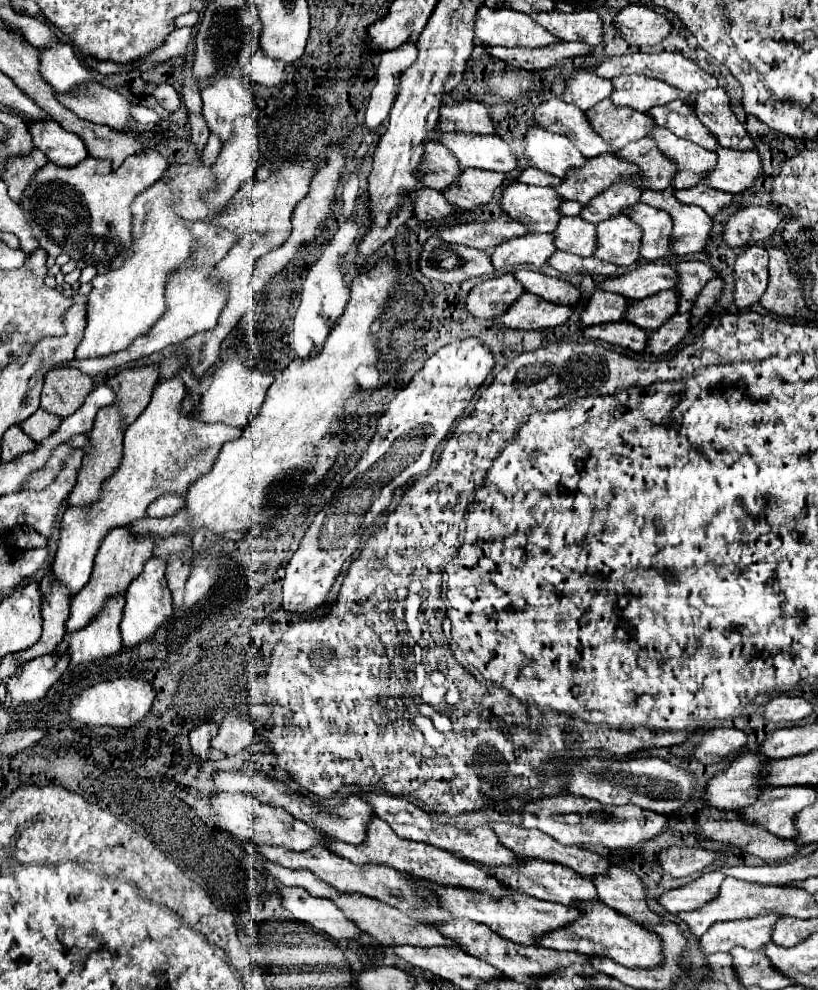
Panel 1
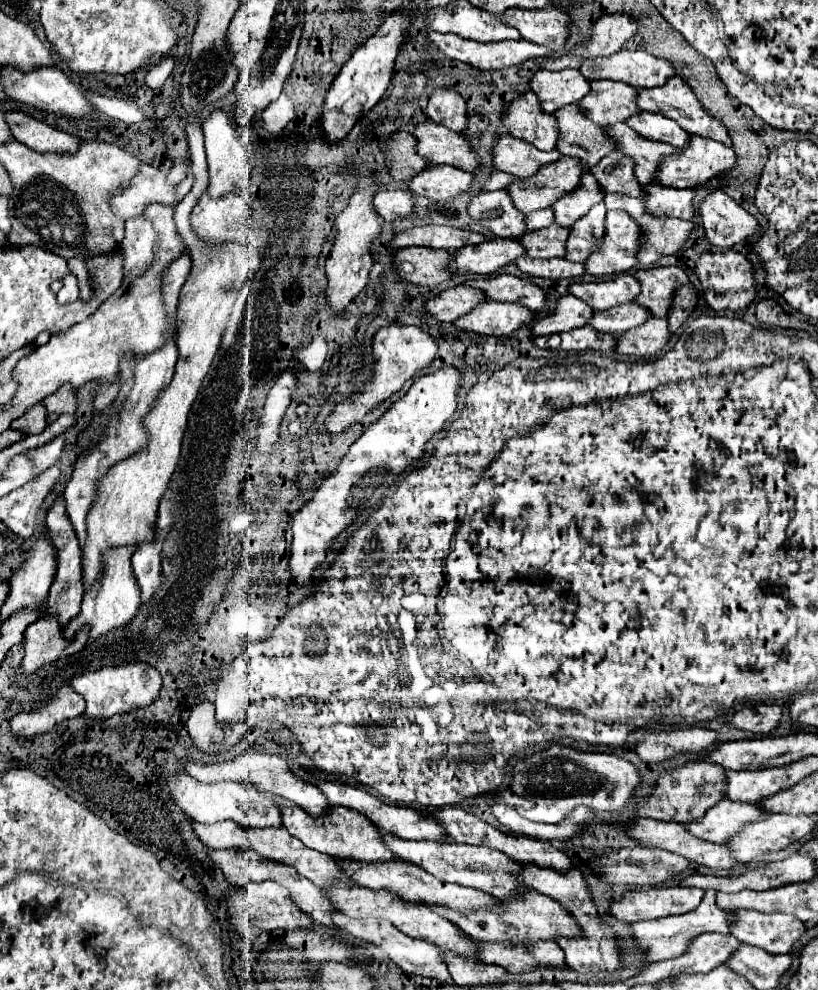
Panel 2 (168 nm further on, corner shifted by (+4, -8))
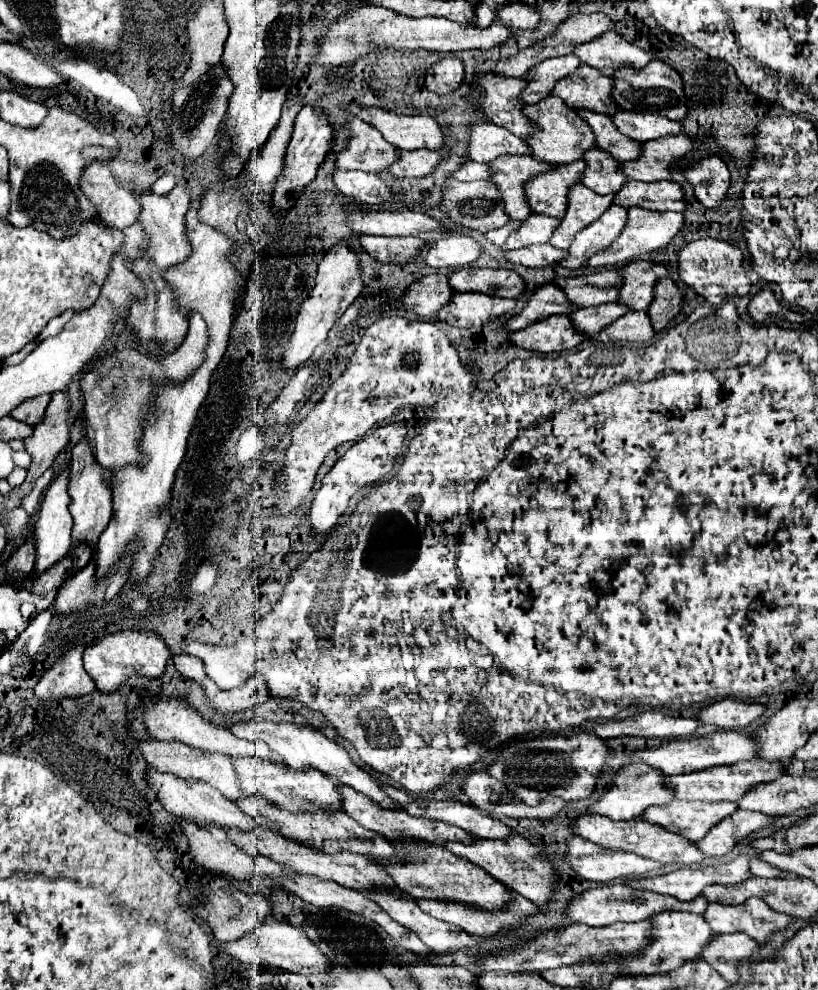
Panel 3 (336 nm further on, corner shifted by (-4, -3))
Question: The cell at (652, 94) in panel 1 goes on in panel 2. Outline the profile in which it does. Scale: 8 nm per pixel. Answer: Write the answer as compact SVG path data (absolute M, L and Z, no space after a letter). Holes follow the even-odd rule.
M591 81L591 91L577 103L577 107L585 117L605 127L627 121L631 115L639 113L635 95L637 89L619 81Z

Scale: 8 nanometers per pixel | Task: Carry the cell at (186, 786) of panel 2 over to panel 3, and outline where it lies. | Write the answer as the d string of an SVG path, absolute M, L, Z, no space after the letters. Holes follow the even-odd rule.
M149 740L141 744L141 754L145 756L145 760L149 760L149 766L153 766L157 772L169 772L181 780L197 780L197 782L205 782L213 788L217 788L227 800L231 802L239 802L245 794L239 786L235 768L231 764L231 758L221 756L221 754L203 754L197 752L185 744L177 744L177 742L159 742L159 740Z

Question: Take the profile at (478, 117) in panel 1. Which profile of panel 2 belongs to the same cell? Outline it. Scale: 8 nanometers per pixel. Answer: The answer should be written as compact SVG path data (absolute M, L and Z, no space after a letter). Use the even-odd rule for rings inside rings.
M437 89L429 97L427 117L435 123L447 125L453 131L461 131L467 123L467 111L465 111L465 99L453 91L453 89Z

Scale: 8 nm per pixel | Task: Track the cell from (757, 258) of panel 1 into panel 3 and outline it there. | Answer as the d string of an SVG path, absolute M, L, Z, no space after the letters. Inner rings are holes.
M715 238L697 240L683 246L683 250L679 252L679 278L687 286L695 288L695 292L713 306L721 306L723 302L727 302L727 298L747 296L751 292L751 280L743 270L741 248L737 244L729 244Z

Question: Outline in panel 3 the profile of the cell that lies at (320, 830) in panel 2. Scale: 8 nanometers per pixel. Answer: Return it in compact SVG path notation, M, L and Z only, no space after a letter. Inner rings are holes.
M237 758L233 760L233 766L239 776L239 784L247 796L261 794L265 796L275 808L287 810L293 814L303 812L341 812L343 810L343 798L337 790L337 784L323 772L297 772L291 770L285 764L275 764L261 758Z

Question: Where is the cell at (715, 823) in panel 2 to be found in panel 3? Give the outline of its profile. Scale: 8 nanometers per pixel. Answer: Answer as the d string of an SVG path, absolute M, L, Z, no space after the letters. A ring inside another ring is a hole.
M675 800L673 804L667 804L667 806L649 808L643 820L661 824L669 832L683 834L685 838L697 842L697 840L703 840L713 826L717 826L723 818L731 816L735 810L739 810L739 806L727 800L715 802L715 804Z

